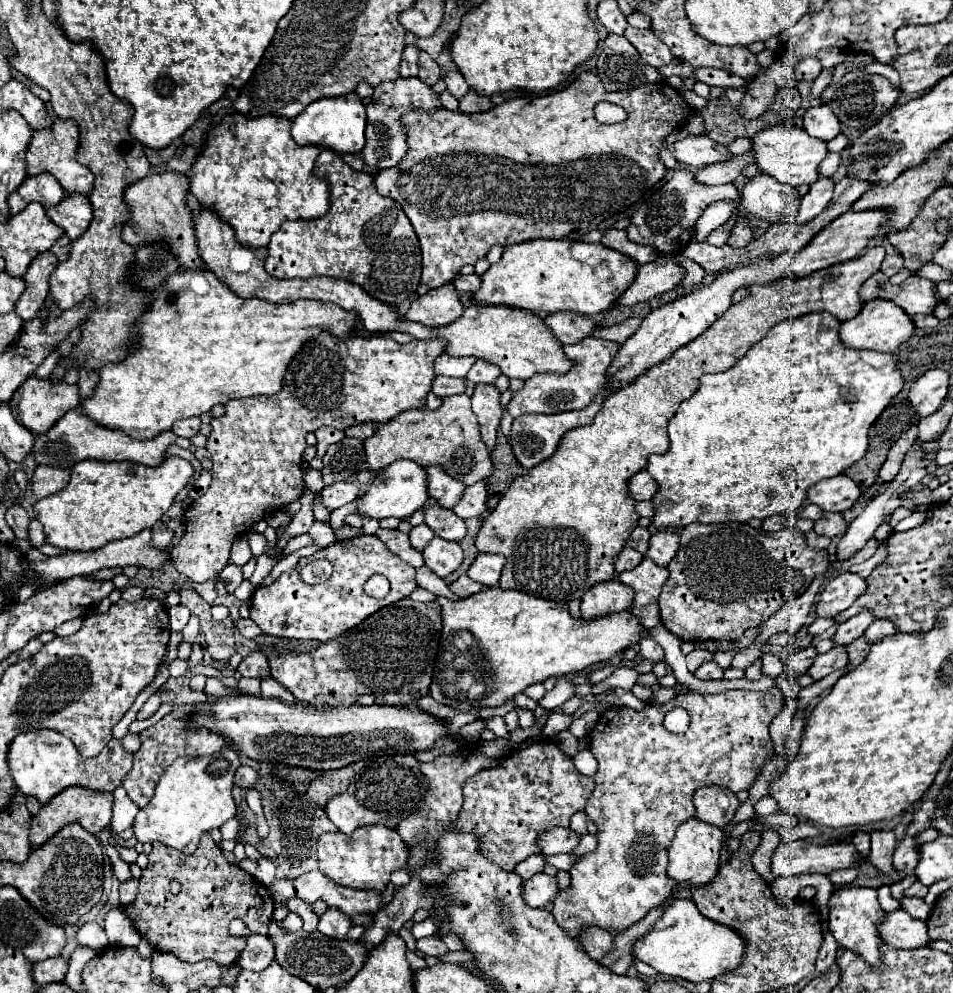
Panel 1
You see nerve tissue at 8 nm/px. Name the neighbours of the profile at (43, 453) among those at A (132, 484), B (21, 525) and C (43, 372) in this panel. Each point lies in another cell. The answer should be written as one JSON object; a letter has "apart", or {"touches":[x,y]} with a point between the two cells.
{"A":{"touches":[117,460]},"B":"apart","C":"apart"}

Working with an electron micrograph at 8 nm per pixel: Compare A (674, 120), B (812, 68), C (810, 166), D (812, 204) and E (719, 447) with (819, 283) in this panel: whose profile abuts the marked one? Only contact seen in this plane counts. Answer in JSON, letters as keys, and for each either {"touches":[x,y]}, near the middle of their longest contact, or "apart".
{"A":"apart","B":"apart","C":"apart","D":"apart","E":{"touches":[730,368]}}

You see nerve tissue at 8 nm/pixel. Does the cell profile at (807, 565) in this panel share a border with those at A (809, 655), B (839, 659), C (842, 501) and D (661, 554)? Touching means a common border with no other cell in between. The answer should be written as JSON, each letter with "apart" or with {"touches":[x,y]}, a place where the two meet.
{"A":"apart","B":"apart","C":"apart","D":{"touches":[676,551]}}

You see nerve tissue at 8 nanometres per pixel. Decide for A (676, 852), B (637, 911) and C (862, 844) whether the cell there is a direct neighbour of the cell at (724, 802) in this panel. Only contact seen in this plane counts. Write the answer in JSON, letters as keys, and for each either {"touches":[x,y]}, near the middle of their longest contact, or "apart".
{"A":{"touches":[707,822]},"B":{"touches":[708,785]},"C":"apart"}

